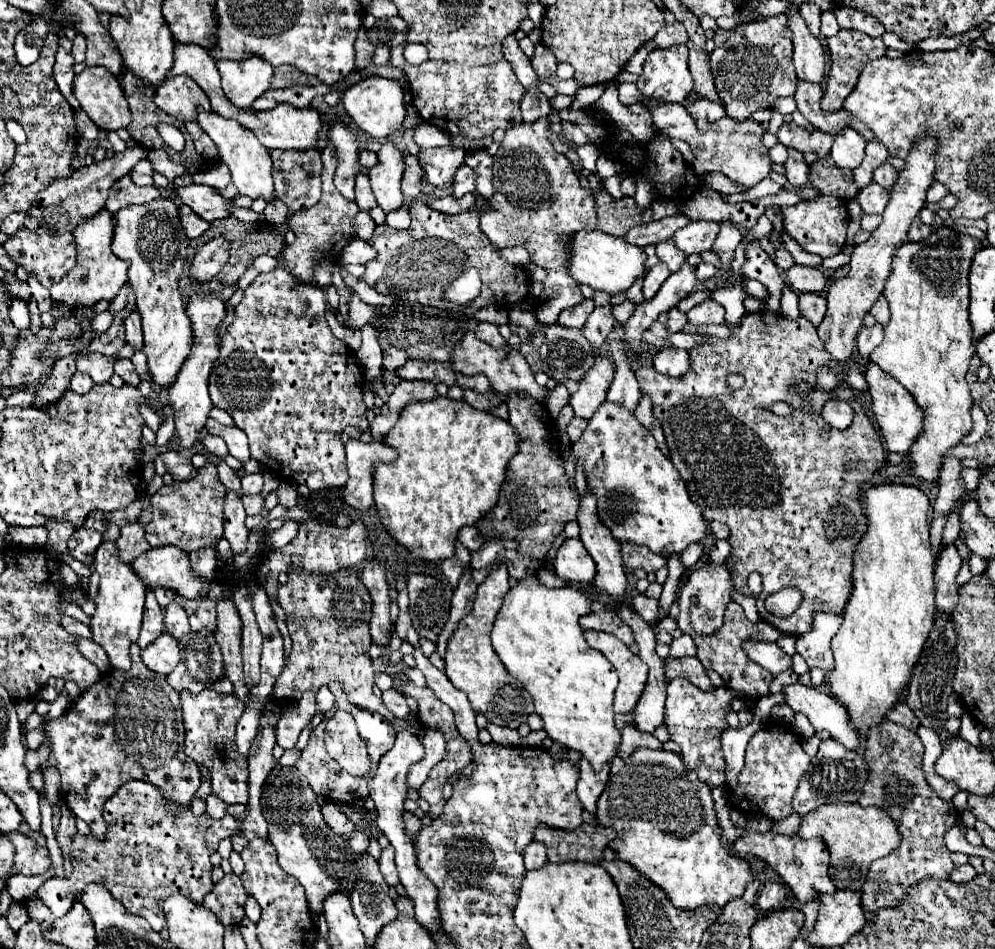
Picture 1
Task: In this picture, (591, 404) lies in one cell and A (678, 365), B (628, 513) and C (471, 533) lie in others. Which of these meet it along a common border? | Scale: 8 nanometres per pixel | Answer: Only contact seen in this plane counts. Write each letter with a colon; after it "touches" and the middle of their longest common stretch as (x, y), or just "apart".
A: apart
B: touches (597, 409)
C: apart

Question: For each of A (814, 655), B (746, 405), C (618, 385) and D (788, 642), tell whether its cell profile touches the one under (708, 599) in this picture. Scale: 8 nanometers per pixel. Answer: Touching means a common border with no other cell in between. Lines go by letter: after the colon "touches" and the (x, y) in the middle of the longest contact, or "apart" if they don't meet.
A: apart
B: touches (730, 574)
C: apart
D: apart

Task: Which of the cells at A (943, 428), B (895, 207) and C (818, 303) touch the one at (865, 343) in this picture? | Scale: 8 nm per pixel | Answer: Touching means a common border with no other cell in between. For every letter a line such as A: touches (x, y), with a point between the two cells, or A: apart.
A: touches (880, 343)
B: touches (856, 336)
C: apart

